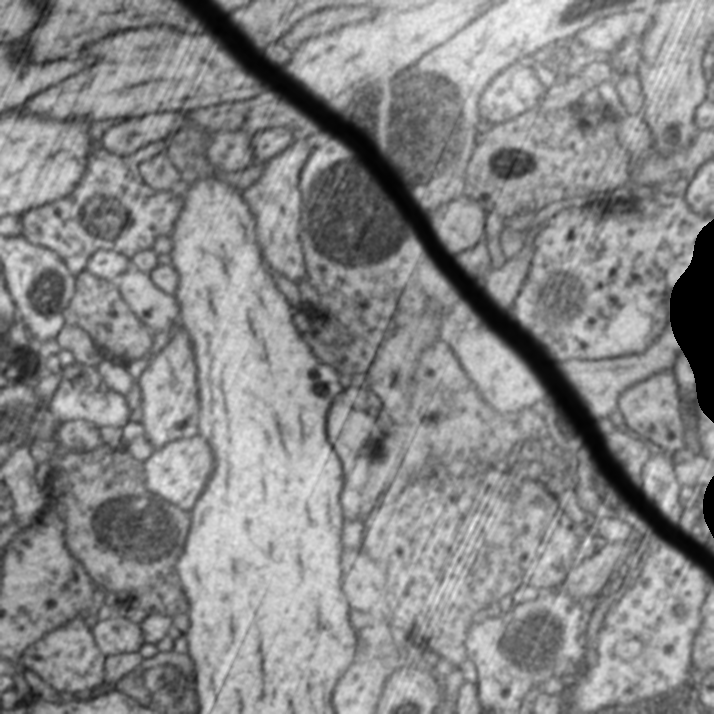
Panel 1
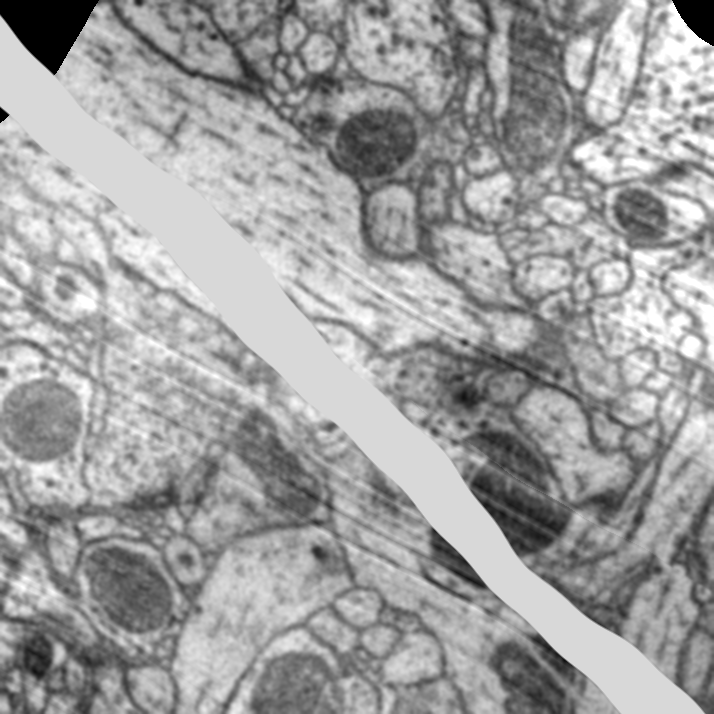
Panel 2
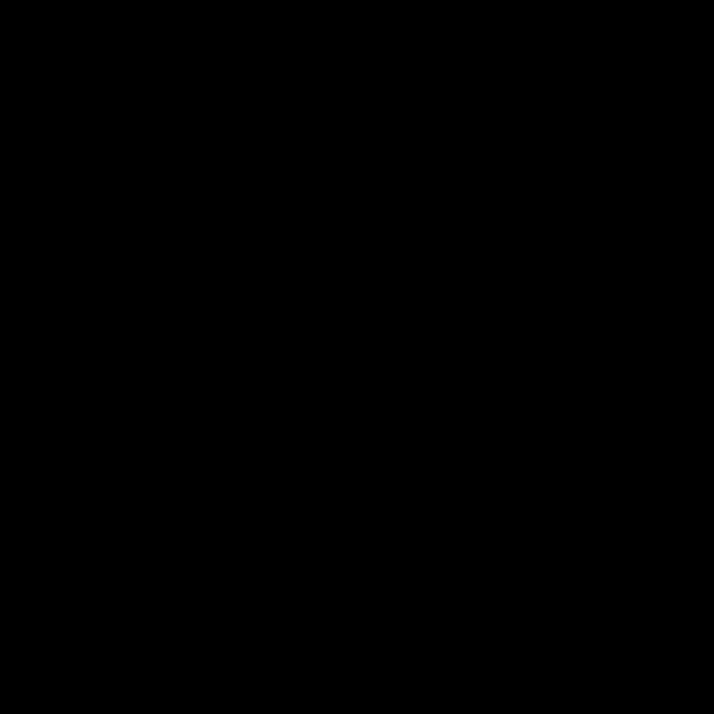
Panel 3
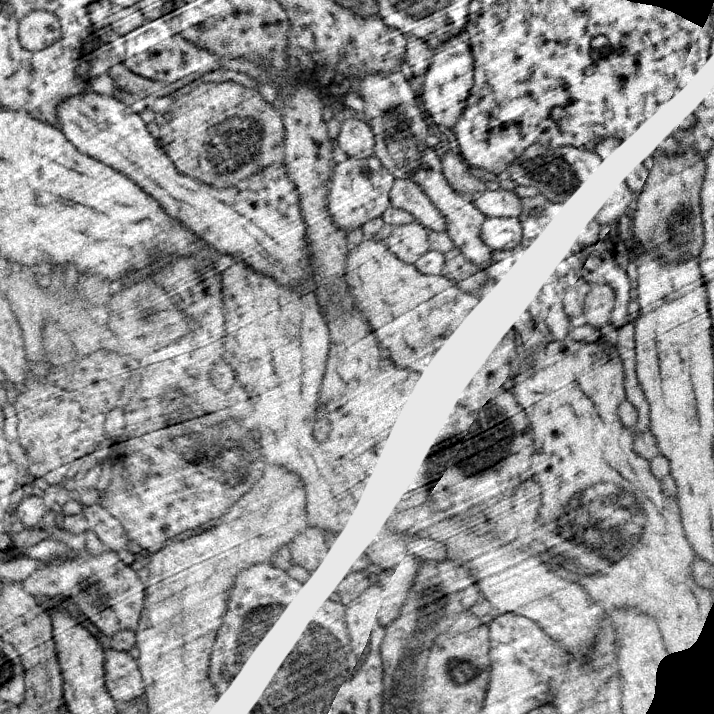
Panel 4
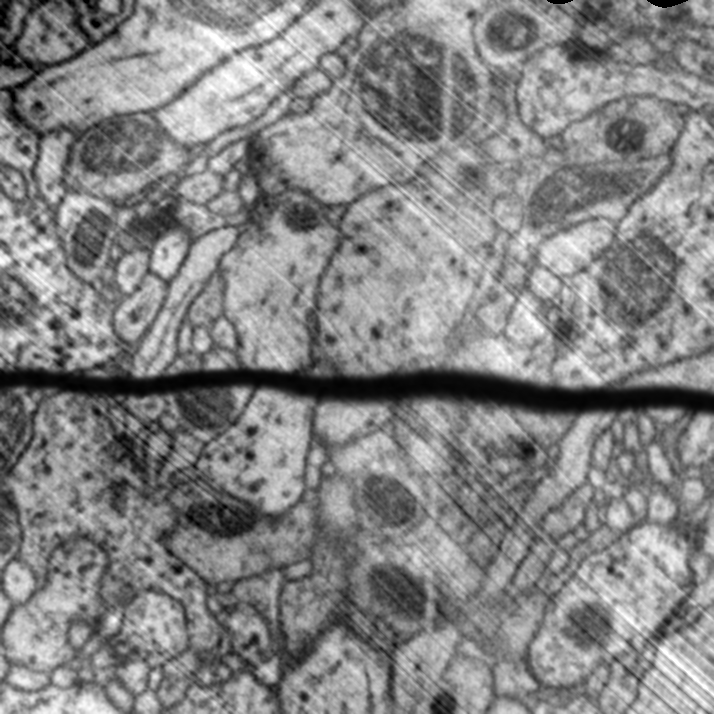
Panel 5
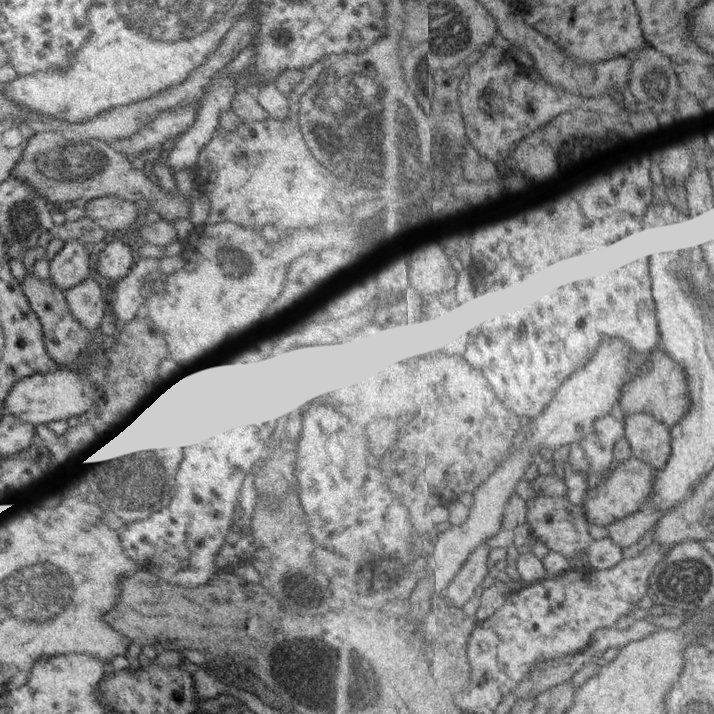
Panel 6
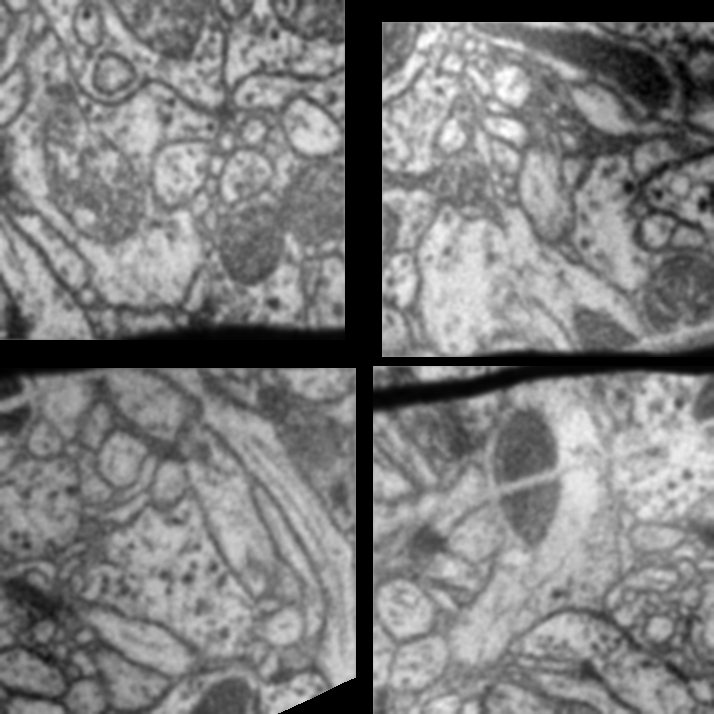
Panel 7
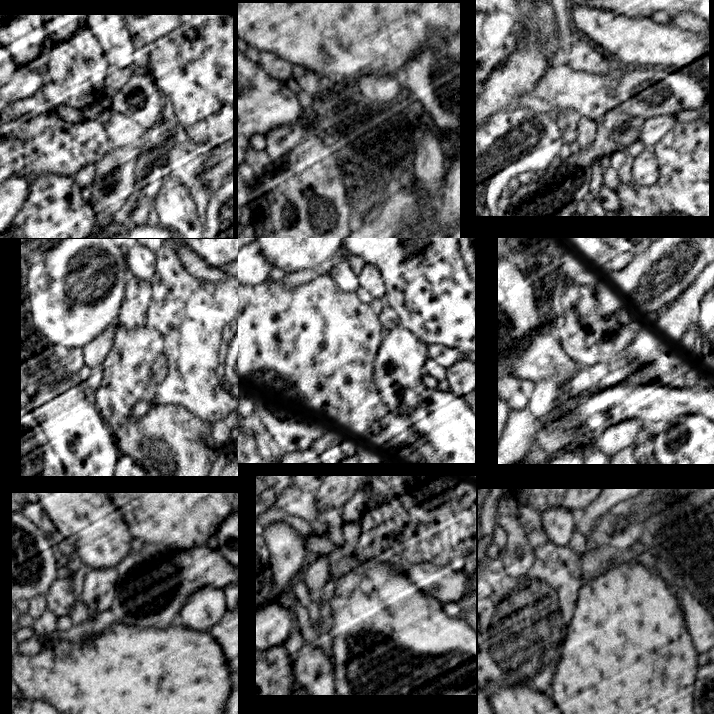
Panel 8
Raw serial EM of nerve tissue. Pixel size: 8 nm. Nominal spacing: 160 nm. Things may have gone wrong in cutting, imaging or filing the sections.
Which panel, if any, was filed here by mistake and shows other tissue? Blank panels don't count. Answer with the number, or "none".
8

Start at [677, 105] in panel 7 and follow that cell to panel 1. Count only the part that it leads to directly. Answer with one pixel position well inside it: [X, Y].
[42, 286]

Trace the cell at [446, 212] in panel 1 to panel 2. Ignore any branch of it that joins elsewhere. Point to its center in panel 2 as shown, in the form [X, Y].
[414, 658]

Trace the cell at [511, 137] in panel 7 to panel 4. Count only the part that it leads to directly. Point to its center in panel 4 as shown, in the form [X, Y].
[500, 234]

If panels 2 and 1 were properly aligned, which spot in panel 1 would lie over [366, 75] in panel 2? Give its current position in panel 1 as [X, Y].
[93, 582]

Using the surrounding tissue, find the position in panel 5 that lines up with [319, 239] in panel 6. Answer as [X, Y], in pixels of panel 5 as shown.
[376, 189]

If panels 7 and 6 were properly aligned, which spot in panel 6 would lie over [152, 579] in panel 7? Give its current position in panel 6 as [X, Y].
[556, 321]

